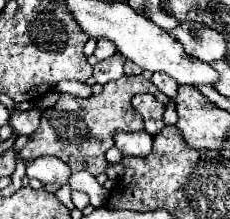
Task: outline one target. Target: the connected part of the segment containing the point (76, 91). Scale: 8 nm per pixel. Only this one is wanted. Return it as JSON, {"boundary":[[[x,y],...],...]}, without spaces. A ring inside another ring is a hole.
{"boundary":[[[63,80],[59,82],[56,86],[56,90],[59,90],[60,93],[69,93],[82,98],[87,98],[92,94],[90,86],[73,80]]]}

